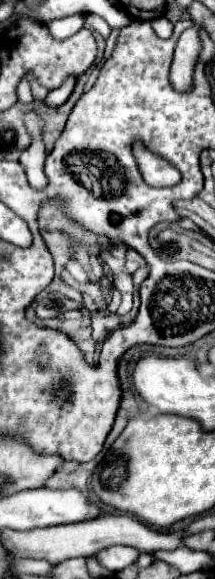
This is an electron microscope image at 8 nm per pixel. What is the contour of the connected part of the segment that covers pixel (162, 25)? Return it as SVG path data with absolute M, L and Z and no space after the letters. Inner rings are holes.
M165 16L153 18L153 20L151 20L151 26L153 26L153 30L155 30L155 34L157 34L159 38L169 38L169 36L173 34L173 24L171 24Z

